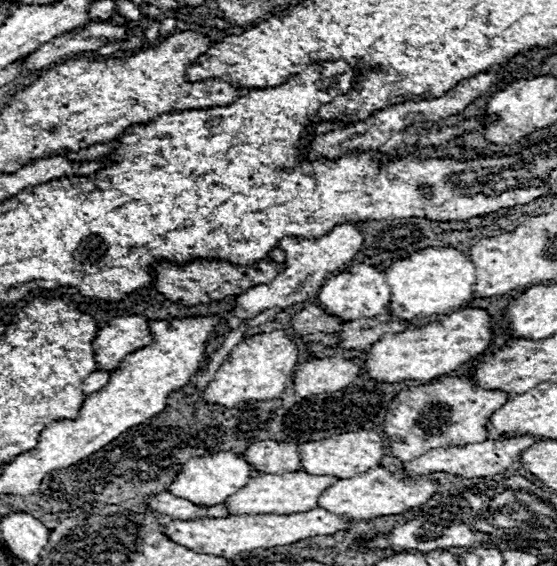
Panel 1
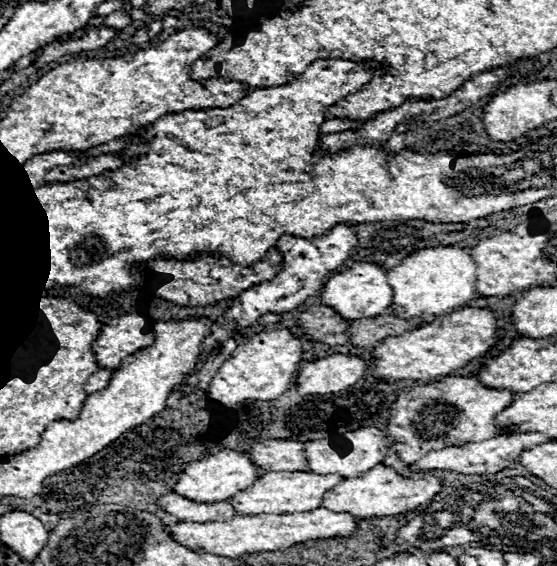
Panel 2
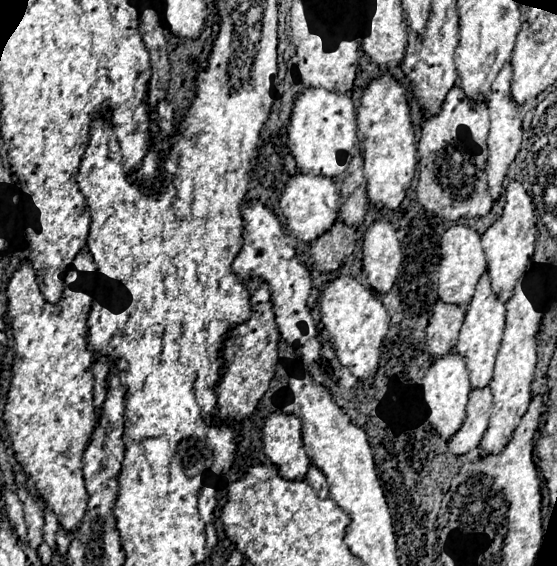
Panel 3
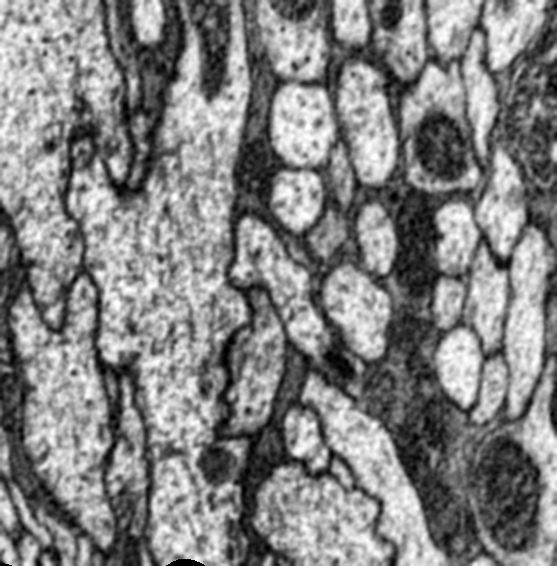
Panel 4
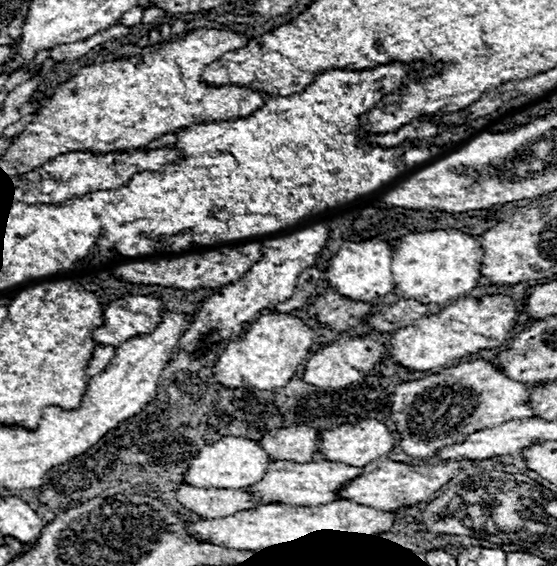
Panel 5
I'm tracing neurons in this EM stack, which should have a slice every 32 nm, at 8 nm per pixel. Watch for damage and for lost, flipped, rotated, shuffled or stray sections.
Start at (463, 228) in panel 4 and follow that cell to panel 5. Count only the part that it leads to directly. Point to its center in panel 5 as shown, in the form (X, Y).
(355, 446)

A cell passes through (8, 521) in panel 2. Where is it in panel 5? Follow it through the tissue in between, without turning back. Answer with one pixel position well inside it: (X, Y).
(14, 518)

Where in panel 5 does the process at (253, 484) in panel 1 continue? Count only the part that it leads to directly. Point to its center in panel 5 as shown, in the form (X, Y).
(290, 483)

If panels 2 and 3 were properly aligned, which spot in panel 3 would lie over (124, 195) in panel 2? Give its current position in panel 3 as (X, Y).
(149, 405)

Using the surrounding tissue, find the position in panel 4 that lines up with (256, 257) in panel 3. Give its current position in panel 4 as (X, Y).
(253, 260)

